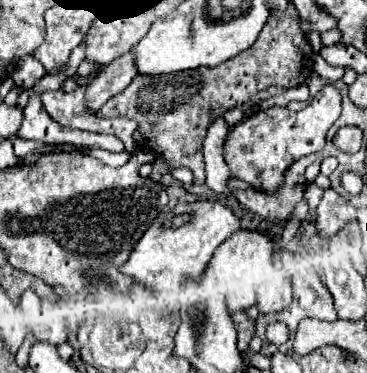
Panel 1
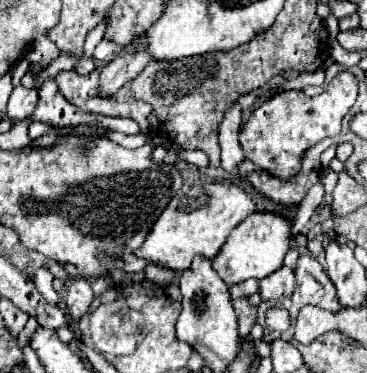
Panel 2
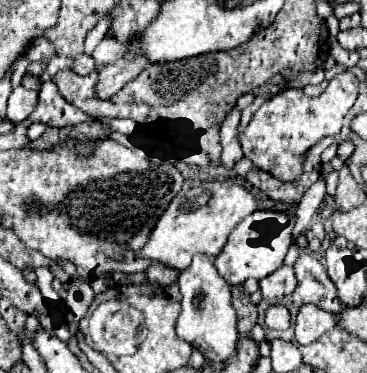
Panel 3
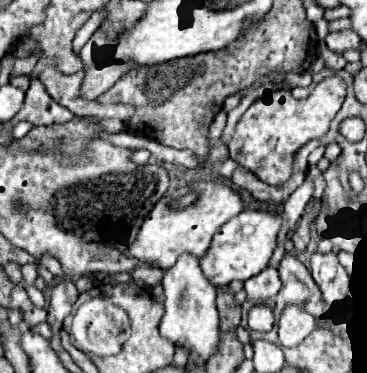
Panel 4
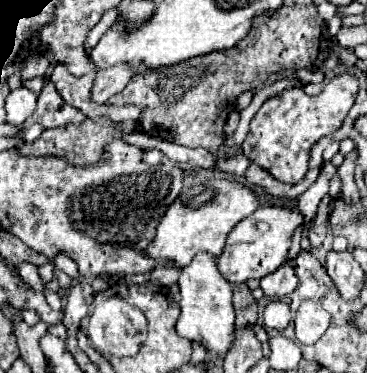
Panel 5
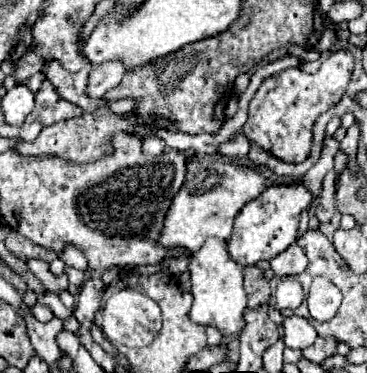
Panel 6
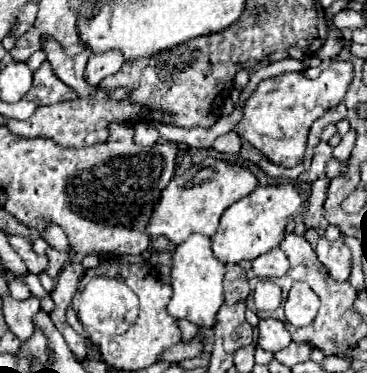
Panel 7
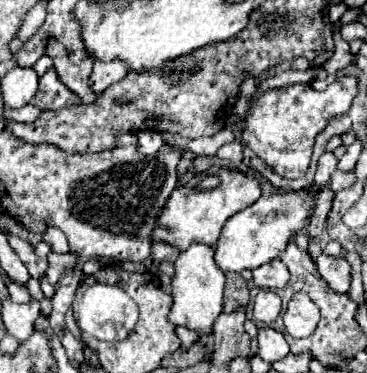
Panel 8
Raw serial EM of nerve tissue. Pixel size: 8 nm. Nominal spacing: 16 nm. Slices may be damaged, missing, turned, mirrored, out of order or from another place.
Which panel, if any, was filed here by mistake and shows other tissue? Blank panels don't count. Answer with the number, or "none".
none

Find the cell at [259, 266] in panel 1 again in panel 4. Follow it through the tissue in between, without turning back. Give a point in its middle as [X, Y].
[241, 250]

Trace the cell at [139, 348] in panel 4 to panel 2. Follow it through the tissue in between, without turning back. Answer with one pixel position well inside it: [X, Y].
[161, 353]

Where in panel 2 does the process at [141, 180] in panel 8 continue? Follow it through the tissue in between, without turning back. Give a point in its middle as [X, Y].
[86, 202]

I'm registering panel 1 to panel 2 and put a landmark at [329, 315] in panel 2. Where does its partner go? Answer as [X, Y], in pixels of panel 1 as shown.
[328, 327]

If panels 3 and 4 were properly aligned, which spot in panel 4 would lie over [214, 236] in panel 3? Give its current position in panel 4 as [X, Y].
[199, 237]

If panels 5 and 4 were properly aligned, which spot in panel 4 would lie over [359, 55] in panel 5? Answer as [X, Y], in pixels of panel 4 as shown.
[347, 59]

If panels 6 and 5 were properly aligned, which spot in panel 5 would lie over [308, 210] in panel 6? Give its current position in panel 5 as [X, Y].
[302, 231]

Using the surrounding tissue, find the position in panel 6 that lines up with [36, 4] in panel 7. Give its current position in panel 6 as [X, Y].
[31, 25]

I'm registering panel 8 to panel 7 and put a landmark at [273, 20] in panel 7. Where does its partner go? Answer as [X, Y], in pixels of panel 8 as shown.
[280, 31]

